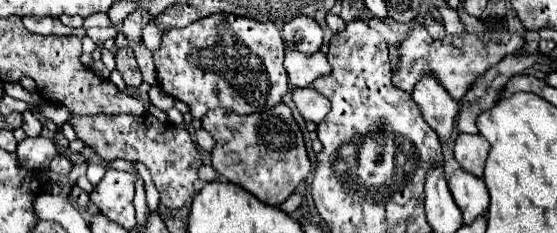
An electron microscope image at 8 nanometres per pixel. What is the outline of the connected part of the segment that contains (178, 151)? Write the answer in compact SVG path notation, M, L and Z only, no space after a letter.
M143 113L139 117L133 115L91 115L91 117L69 117L67 121L77 137L85 141L89 147L97 151L105 161L111 161L115 157L143 163L151 179L161 195L161 203L167 209L181 209L187 201L195 195L195 181L197 181L197 169L203 165L201 155L191 141L191 135L185 127L173 125L173 123L161 123L149 113Z

